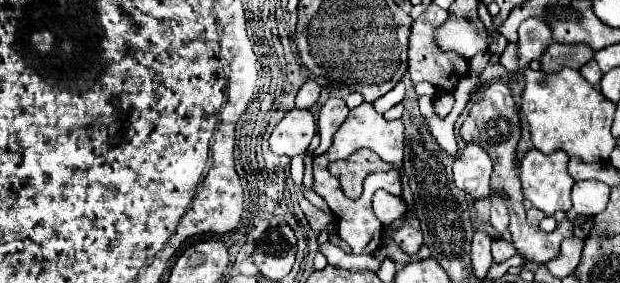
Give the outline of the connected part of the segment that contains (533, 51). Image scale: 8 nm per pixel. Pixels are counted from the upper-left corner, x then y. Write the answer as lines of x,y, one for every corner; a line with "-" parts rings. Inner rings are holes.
526,19
520,25
518,33
520,33
520,39
518,39
518,45
520,45
518,83
516,85
510,85
510,89
512,89
514,95
520,95
522,85
524,85
522,75
520,75
522,69
528,67
528,63
532,59
538,59
544,53
544,49
552,43
552,31
550,31
550,27
546,23
542,23
542,21
538,21
538,19

